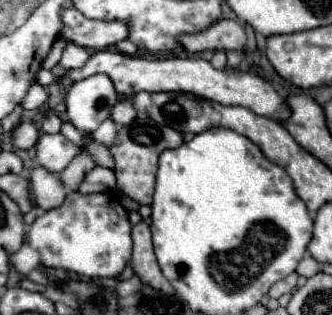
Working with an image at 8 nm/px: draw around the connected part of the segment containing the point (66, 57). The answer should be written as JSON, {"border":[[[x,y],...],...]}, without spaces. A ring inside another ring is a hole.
{"border":[[[67,44],[65,50],[63,50],[63,56],[59,60],[59,64],[65,68],[65,70],[71,70],[71,68],[79,68],[83,66],[83,62],[87,62],[89,58],[89,52],[81,46],[75,46],[75,44]]]}

